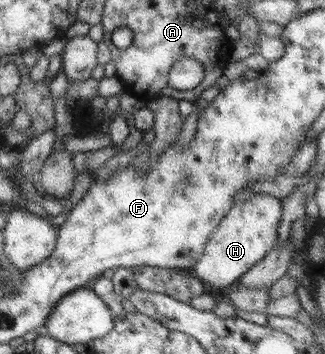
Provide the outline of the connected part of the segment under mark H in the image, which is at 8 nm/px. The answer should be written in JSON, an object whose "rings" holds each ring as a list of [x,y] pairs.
{"rings":[[[257,193],[243,203],[234,204],[205,244],[204,254],[192,267],[195,275],[202,282],[209,283],[220,290],[233,285],[278,245],[281,220],[282,200],[270,194]]]}

